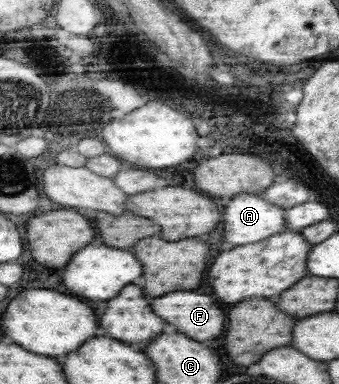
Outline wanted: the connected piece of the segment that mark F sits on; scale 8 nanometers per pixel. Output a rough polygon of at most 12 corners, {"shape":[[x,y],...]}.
{"shape":[[194,291],[154,299],[154,309],[198,341],[224,333],[224,309]]}

